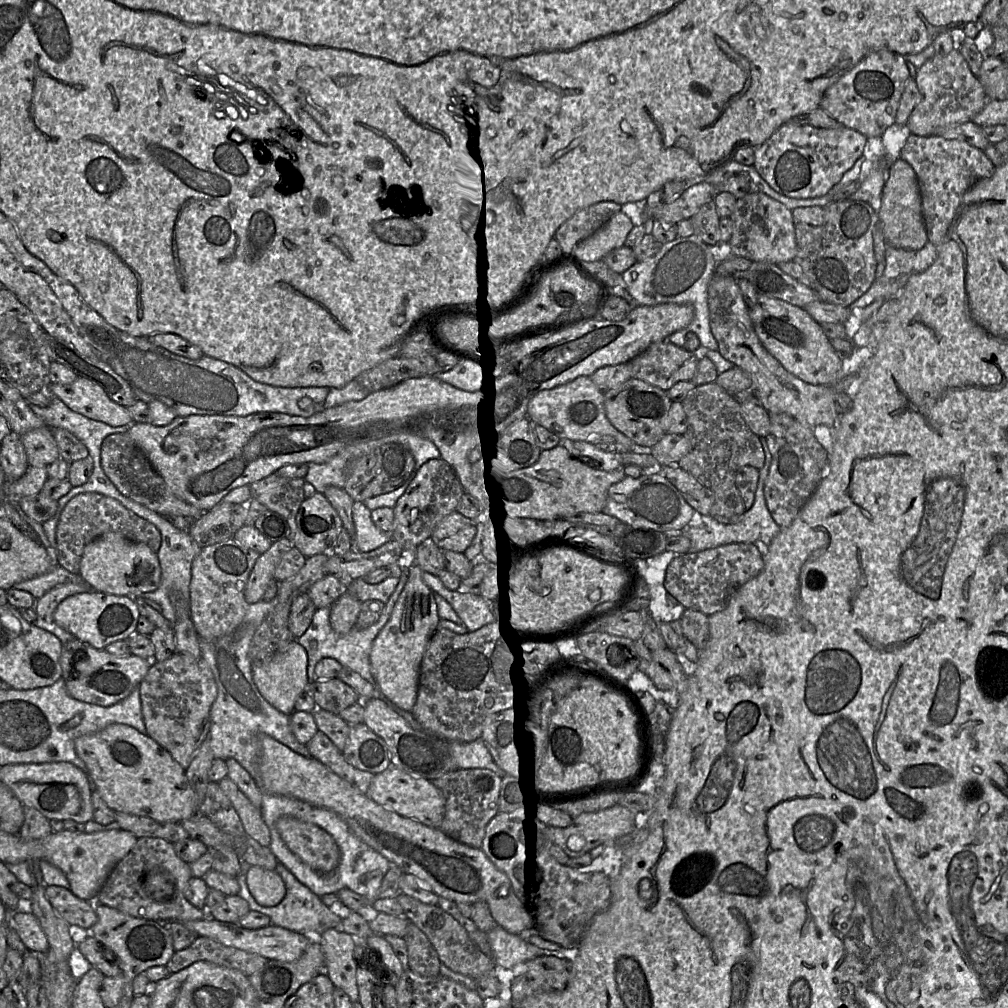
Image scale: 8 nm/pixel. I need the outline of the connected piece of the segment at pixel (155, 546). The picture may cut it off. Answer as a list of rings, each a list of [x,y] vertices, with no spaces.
[[[96,492],[81,493],[74,496],[60,514],[56,528],[58,565],[79,574],[85,546],[108,532],[116,532],[131,541],[143,543],[156,554],[162,542],[161,534],[155,525],[136,515],[119,501]]]

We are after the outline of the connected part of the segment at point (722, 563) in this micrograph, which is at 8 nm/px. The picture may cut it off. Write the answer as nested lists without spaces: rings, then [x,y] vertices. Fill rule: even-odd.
[[[726,544],[699,552],[677,554],[667,567],[664,586],[686,609],[709,616],[722,611],[732,595],[763,568],[763,555],[756,544]]]

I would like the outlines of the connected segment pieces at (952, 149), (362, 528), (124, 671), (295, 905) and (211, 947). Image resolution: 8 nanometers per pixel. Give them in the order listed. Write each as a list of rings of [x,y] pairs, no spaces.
[[[911,134],[902,148],[901,158],[912,166],[917,175],[928,241],[936,246],[945,240],[964,193],[978,180],[991,177],[996,169],[983,150],[939,135]]]
[[[354,501],[352,518],[355,535],[352,538],[351,550],[361,553],[370,552],[392,539],[391,533],[385,533],[374,525],[371,511],[362,502]]]
[[[83,642],[83,645],[84,649],[72,663],[73,674],[65,680],[65,684],[72,698],[86,703],[109,707],[125,699],[139,686],[152,665],[152,660],[133,654],[117,656],[86,642]]]
[[[277,863],[275,871],[281,876],[285,884],[286,894],[278,905],[272,907],[261,906],[256,902],[249,891],[245,875],[239,874],[236,877],[239,884],[237,895],[248,903],[251,911],[257,911],[268,916],[272,925],[299,932],[305,936],[320,936],[327,929],[340,929],[343,918],[343,913],[340,910],[326,906],[322,902],[321,897],[314,894],[308,887],[299,882],[282,863]]]
[[[198,936],[187,948],[175,951],[165,965],[176,973],[198,961],[207,961],[234,969],[250,977],[270,961],[258,954],[225,946],[205,936]]]

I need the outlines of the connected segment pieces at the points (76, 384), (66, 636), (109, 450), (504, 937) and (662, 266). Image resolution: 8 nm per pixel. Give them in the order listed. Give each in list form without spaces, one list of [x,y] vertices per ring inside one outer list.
[[[77,377],[71,384],[50,384],[54,396],[71,410],[112,427],[130,426],[133,419],[127,408],[112,401],[101,386]]]
[[[65,583],[53,587],[42,597],[36,599],[34,609],[37,613],[37,618],[33,624],[51,632],[62,643],[72,640],[75,637],[55,622],[54,612],[59,603],[65,598],[85,592],[93,592],[88,583],[85,583],[85,585]]]
[[[127,433],[108,435],[101,445],[101,466],[120,493],[162,515],[184,516],[191,521],[205,512],[176,496],[163,478],[154,470],[146,455],[134,444]]]
[[[499,926],[487,933],[487,939],[495,966],[512,969],[536,958],[530,949],[531,943],[524,936],[510,934]]]
[[[692,234],[688,237],[677,237],[673,241],[663,244],[653,257],[637,261],[621,275],[627,290],[640,306],[691,305],[694,309],[692,321],[686,327],[672,333],[667,339],[683,348],[686,335],[689,332],[695,333],[701,346],[693,353],[697,355],[698,359],[708,357],[714,363],[717,373],[720,374],[731,369],[734,364],[719,353],[718,343],[710,329],[707,287],[716,272],[718,261],[718,249],[707,245],[697,235]]]

